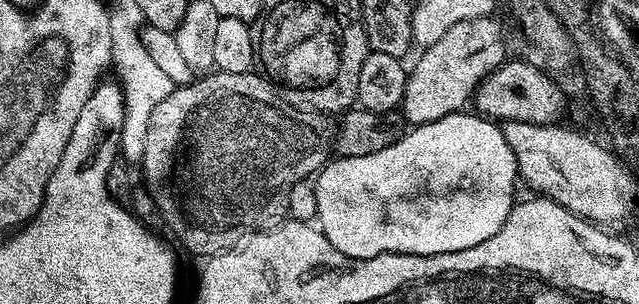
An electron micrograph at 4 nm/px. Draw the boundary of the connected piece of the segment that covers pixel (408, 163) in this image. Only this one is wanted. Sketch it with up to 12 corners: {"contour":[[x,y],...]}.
{"contour":[[452,112],[315,179],[350,260],[487,242],[519,177],[494,121]]}

